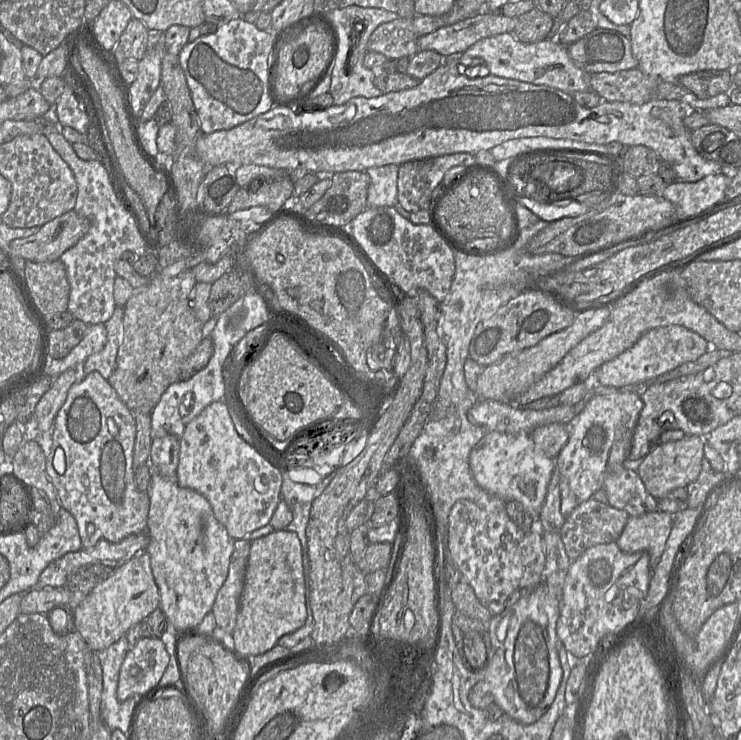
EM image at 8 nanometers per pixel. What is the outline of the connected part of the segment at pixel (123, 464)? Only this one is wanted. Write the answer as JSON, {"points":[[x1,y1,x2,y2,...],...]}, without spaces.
{"points":[[93,371,85,376,80,382,75,382,68,390,66,400,58,411,52,427,52,447,50,454,46,457,46,473,55,487,59,500,65,510,75,519,82,543,82,549,91,548,101,539,111,543,119,543,130,535,146,532,147,518,149,512,149,498,146,492,140,491,134,480,133,457,136,436,136,424,132,412,127,408,118,396,117,392,99,372]]}

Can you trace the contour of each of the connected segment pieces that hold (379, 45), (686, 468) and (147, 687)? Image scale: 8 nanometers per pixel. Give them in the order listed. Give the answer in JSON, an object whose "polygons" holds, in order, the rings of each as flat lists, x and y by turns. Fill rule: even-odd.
{"polygons":[[[399,17,379,25,371,34,368,50,388,59,401,59,418,52,418,36,413,31,412,19]],[[685,435,675,441,659,442,643,459,637,469,647,492,653,497,662,498,680,487,686,487,699,476,702,467,704,439,700,436]],[[141,637,127,652,120,667,117,698,125,701,138,695,136,702,162,688,159,682,170,661,159,637]]]}

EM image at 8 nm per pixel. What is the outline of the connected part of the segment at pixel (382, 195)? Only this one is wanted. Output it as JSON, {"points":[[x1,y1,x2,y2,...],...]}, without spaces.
{"points":[[390,164,366,170,370,178,367,208,395,207,397,200,398,165]]}

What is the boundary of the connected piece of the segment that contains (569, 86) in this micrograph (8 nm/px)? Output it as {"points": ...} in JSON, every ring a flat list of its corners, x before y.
{"points":[[503,33,477,41,463,52,461,64,468,67,467,58,479,58,488,66,490,74,536,85,546,85,573,95,591,90,591,74,577,67,569,56,567,46,556,39,523,43,513,33]]}

